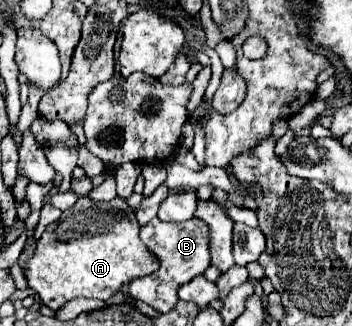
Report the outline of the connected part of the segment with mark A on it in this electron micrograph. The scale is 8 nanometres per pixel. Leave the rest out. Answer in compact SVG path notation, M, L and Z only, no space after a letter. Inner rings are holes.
M86 196L62 212L60 220L46 226L34 256L26 260L26 282L40 296L42 304L58 310L72 298L108 300L130 280L158 270L158 260L138 238L134 210L124 198L110 202L90 202Z

